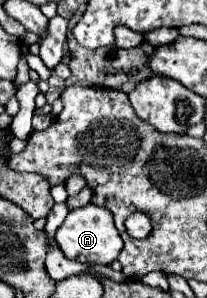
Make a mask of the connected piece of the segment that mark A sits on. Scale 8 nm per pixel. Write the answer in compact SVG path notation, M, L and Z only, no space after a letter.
M87 204L83 208L71 210L69 216L65 218L65 222L59 226L55 240L67 258L85 262L85 264L109 266L113 260L117 260L117 256L123 248L123 240L119 238L115 222L113 222L113 214L107 208L97 206L97 204Z

